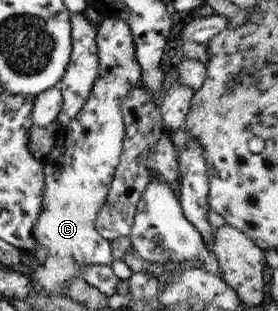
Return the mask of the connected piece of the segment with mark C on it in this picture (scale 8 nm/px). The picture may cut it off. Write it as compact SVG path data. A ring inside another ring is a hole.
M103 16L101 24L97 28L97 34L95 34L95 46L97 47L99 76L91 86L91 92L85 100L85 104L79 108L79 113L73 116L73 120L67 126L59 129L57 143L47 153L47 156L39 160L42 163L44 174L43 202L41 212L37 214L37 220L31 228L34 239L37 241L35 250L29 252L35 268L33 268L33 272L29 272L27 275L31 277L33 285L39 291L45 291L45 295L65 295L63 287L65 287L67 279L79 279L81 265L87 265L87 263L111 265L113 263L111 245L107 239L99 236L93 221L95 221L97 211L105 200L109 183L123 152L125 125L123 125L120 108L121 99L131 91L131 87L140 83L141 67L139 67L134 53L134 42L130 28L122 20Z

